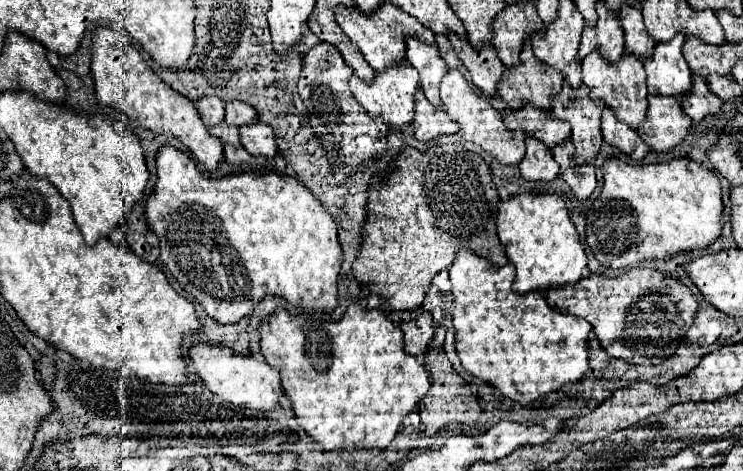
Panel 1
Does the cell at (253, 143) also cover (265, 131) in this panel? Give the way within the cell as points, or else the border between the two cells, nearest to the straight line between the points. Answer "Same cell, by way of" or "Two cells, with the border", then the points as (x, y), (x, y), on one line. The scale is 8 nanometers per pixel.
Same cell, by way of (260, 136)

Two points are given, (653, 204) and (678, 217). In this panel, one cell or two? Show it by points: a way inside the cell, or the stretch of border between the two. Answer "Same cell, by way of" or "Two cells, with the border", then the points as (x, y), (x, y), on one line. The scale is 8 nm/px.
Same cell, by way of (664, 215)

